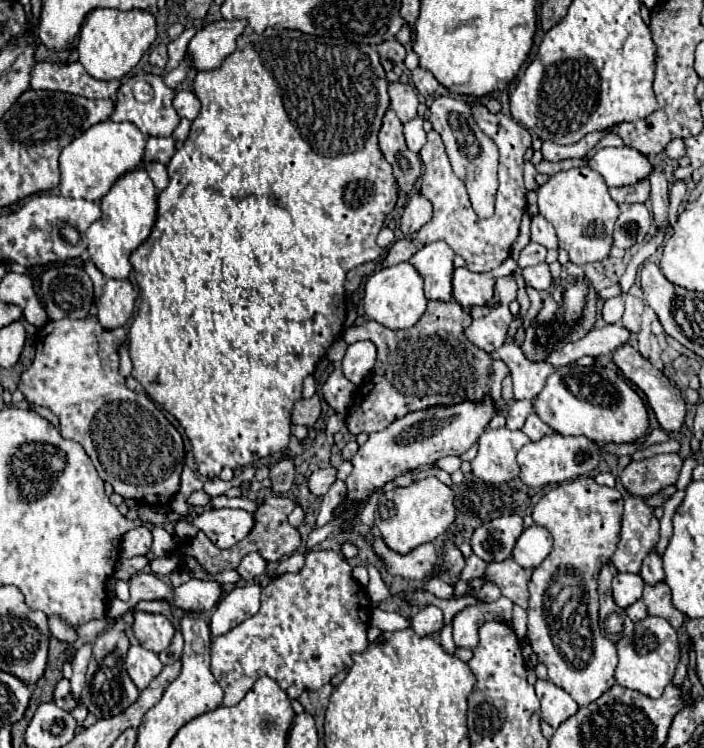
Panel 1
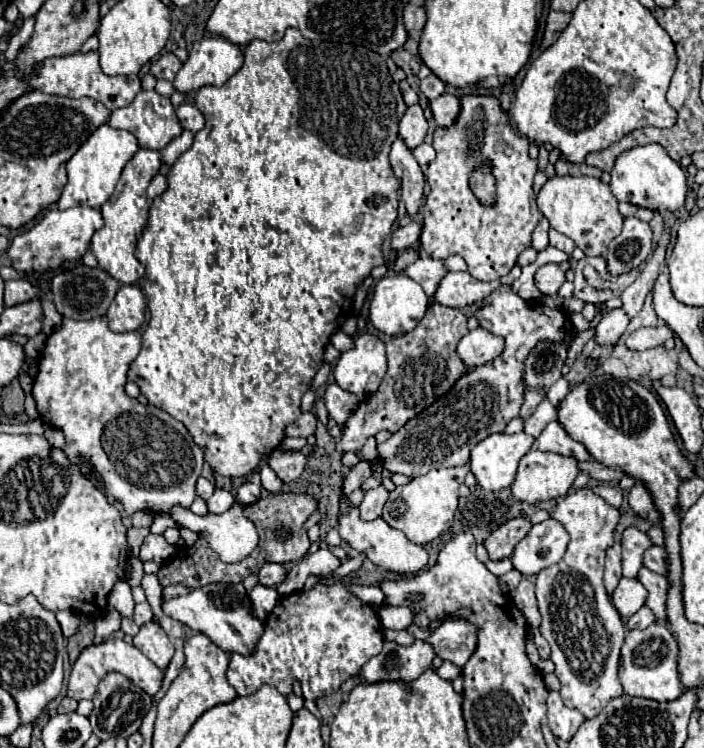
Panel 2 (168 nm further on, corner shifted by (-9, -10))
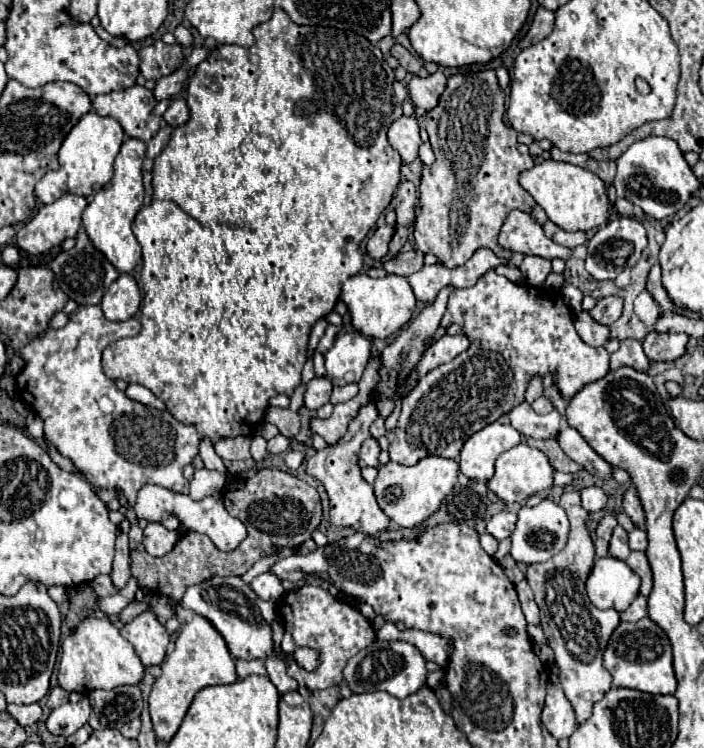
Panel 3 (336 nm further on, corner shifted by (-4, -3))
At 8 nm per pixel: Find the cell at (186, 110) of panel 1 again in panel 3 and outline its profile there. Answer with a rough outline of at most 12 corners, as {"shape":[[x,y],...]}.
{"shape":[[173,99],[163,119],[171,127],[179,127],[189,119],[183,99]]}

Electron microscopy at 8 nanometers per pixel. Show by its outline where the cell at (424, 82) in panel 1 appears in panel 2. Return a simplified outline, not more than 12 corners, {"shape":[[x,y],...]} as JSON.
{"shape":[[434,74],[420,82],[420,92],[428,100],[444,94],[444,82]]}

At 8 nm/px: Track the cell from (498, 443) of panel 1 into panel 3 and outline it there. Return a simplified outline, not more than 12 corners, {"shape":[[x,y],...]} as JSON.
{"shape":[[499,421],[465,441],[459,471],[489,481],[501,453],[521,443],[511,425]]}

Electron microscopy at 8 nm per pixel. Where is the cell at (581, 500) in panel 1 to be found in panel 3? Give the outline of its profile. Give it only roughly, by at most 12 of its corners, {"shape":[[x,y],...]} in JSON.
{"shape":[[579,491],[569,543],[525,577],[577,723],[611,689],[601,655],[619,613],[593,607]]}

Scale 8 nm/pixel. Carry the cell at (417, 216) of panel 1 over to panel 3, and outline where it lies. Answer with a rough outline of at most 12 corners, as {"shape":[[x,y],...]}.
{"shape":[[381,225],[367,239],[367,255],[383,259],[395,225]]}

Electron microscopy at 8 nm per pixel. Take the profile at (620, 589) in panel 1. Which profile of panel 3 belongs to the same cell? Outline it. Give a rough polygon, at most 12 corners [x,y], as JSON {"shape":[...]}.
{"shape":[[611,555],[595,559],[585,583],[597,609],[633,603],[641,577]]}

